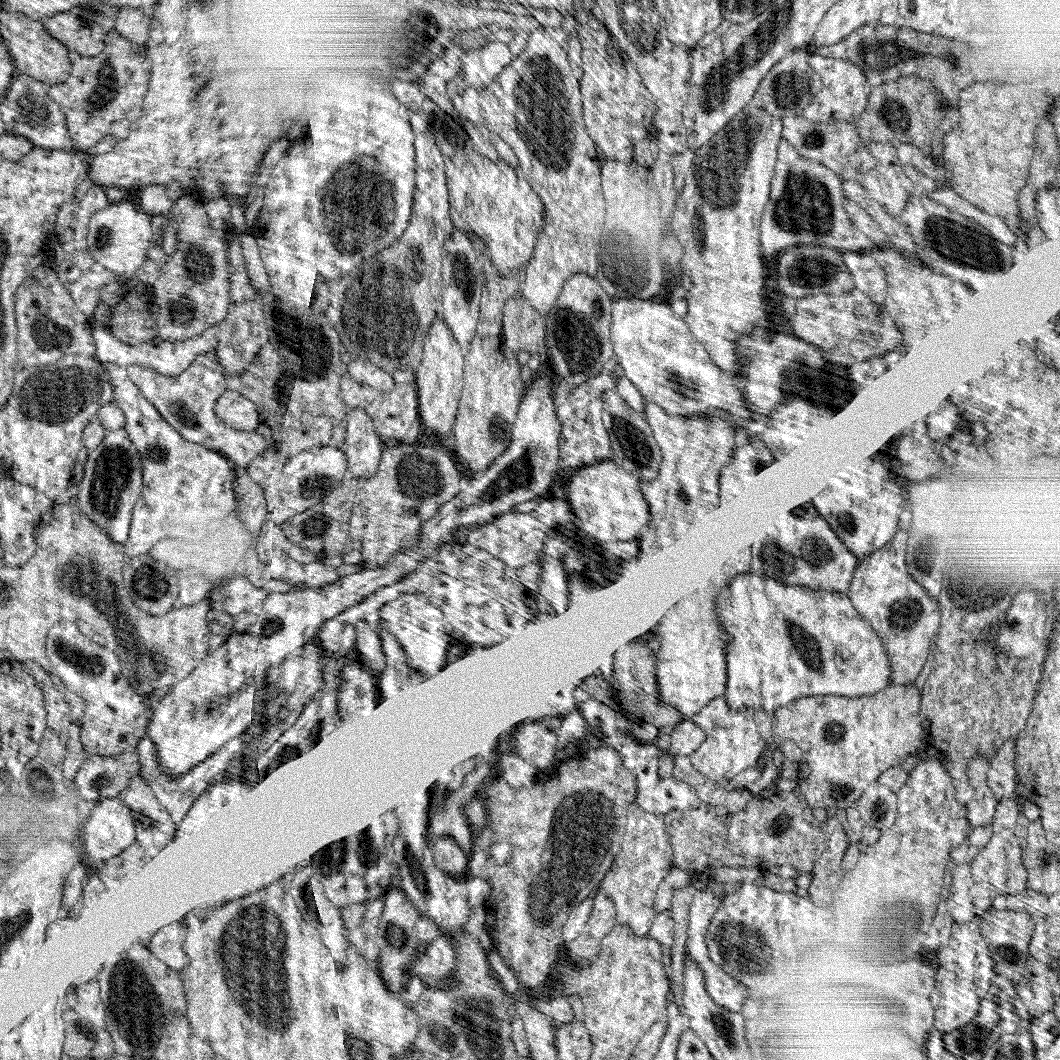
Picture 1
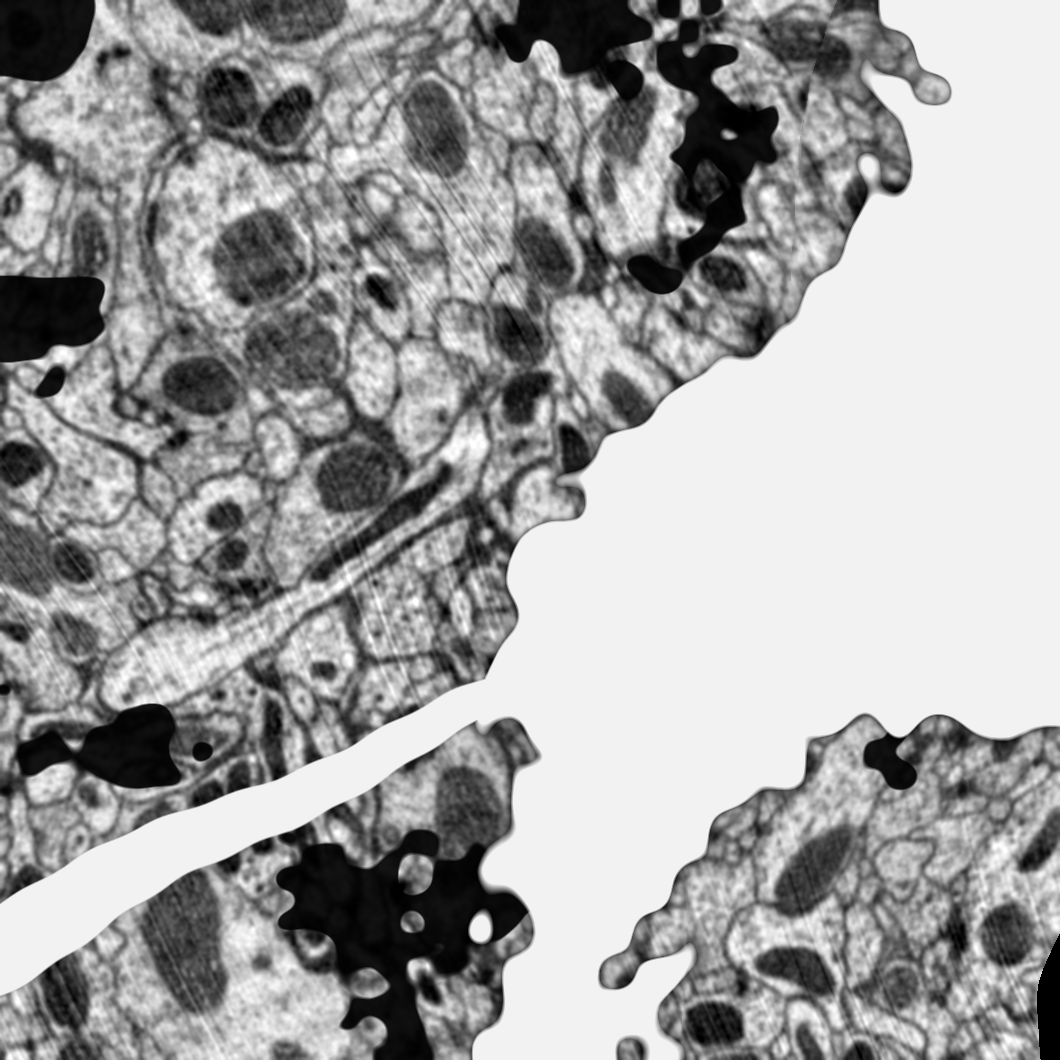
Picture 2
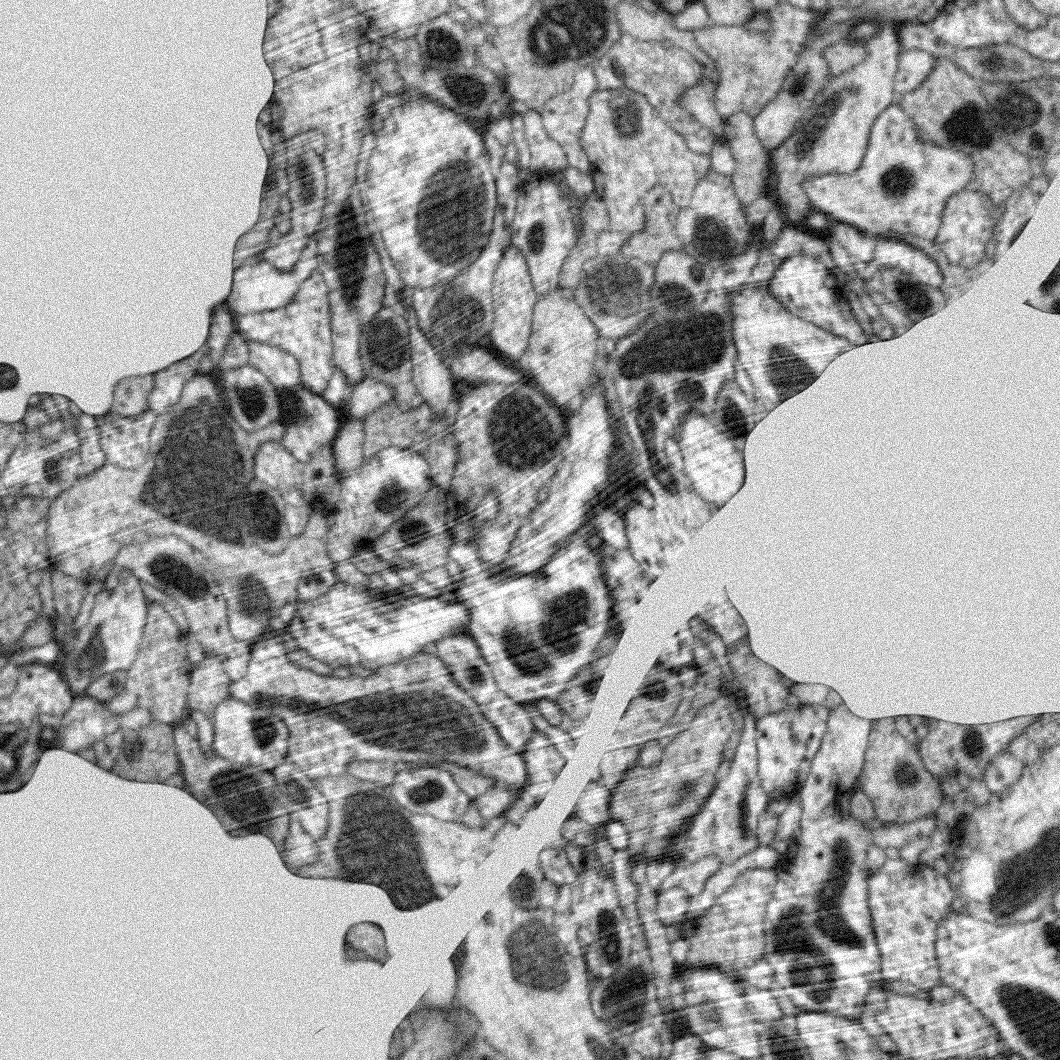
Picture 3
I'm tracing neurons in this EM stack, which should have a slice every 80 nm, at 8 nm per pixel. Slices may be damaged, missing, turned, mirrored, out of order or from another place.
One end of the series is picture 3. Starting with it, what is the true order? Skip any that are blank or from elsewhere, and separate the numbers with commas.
3, 2, 1

